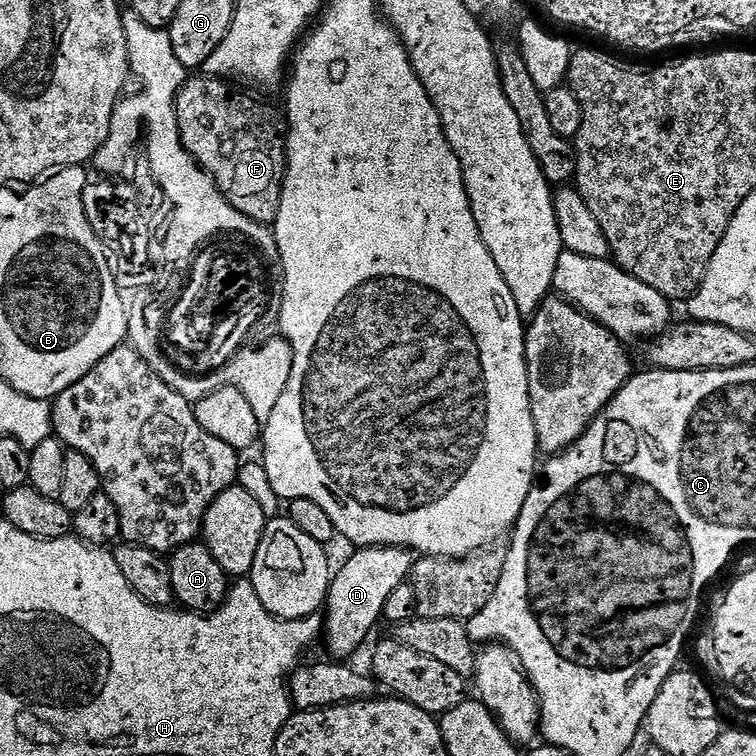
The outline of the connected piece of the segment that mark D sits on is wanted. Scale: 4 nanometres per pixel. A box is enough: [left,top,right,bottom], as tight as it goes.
[322,546,414,658]

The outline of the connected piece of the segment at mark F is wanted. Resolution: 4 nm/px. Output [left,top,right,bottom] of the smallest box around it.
[176,74,288,225]

